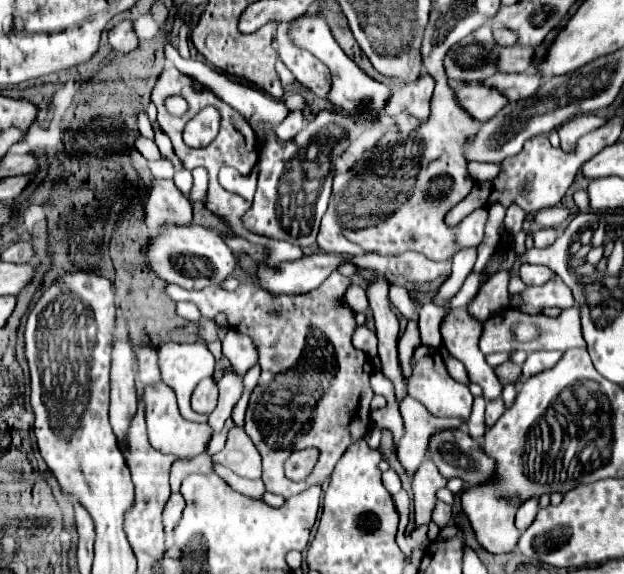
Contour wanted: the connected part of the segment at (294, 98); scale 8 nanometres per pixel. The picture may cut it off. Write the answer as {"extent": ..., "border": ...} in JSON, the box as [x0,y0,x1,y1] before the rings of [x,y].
{"extent":[283,94,307,112],"border":[[[291,94],[291,96],[287,96],[287,98],[283,100],[283,104],[287,106],[289,112],[293,112],[293,110],[305,110],[305,108],[307,108],[307,102],[305,102],[305,98],[303,98],[301,94]]]}

